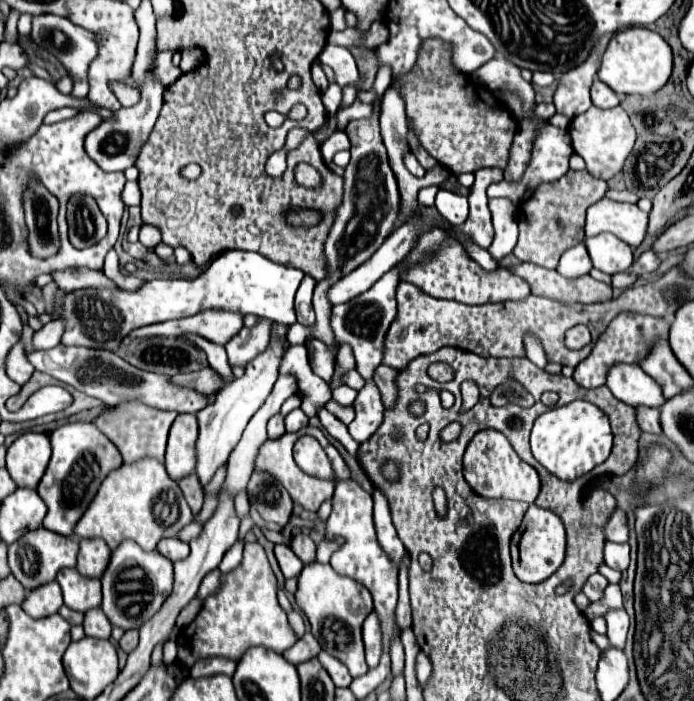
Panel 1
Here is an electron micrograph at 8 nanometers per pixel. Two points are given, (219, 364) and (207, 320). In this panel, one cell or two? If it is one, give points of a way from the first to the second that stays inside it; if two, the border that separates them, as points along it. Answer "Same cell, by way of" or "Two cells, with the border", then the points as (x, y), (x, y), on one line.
Two cells, with the border (184, 337), (186, 333), (199, 334), (199, 336), (203, 336), (203, 338), (211, 340), (211, 342), (216, 342), (217, 344), (225, 345)

